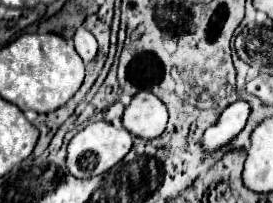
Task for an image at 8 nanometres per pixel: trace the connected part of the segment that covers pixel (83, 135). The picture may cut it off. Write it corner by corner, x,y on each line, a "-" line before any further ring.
92,122
84,130
80,130
68,144
68,156
66,156
66,168
76,178
90,178
104,174
114,164
118,164
132,148
134,136
124,128
114,128
108,122

